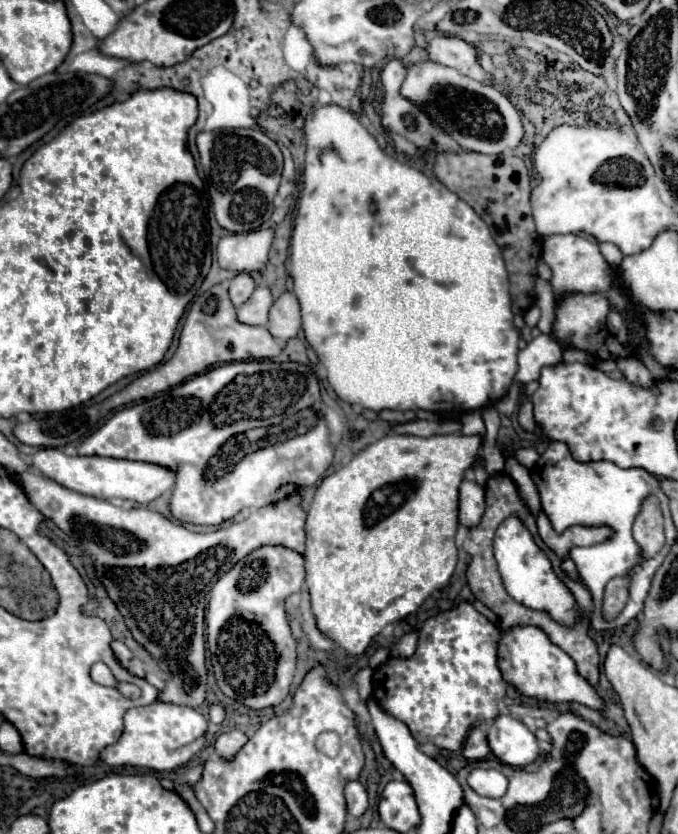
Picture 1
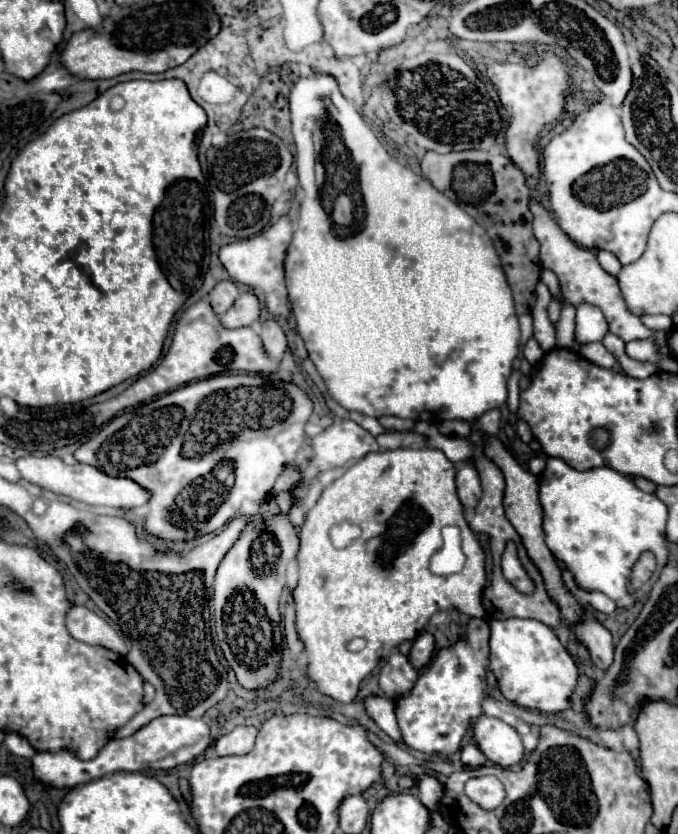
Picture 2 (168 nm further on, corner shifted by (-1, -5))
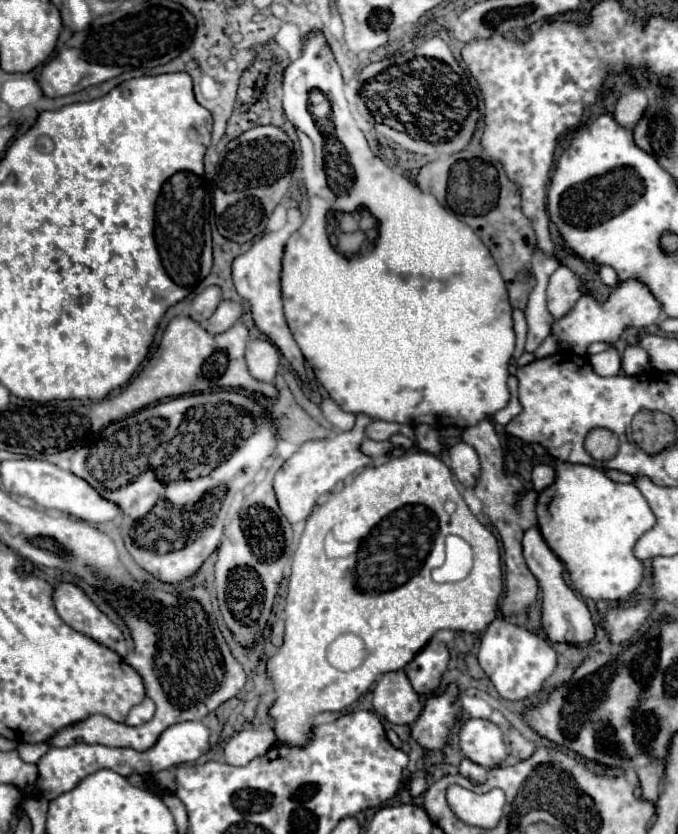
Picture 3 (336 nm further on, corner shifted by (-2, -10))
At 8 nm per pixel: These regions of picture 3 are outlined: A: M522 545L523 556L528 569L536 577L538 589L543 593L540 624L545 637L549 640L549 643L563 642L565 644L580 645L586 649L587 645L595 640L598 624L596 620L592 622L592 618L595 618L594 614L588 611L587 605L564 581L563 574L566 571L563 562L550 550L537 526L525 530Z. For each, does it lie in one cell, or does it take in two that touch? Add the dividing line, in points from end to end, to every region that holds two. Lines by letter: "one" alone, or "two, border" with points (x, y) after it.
A: one

